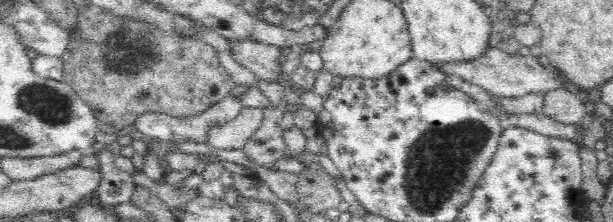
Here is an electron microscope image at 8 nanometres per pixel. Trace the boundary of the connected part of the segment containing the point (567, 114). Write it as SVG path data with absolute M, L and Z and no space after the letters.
M555 90L544 95L542 114L564 124L581 124L591 108L581 92Z

